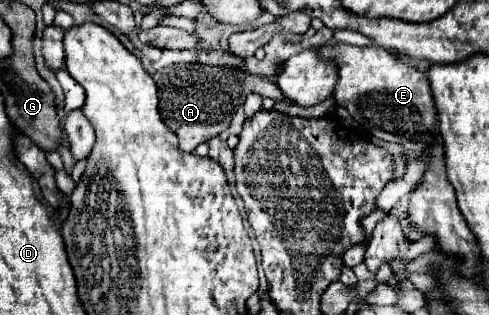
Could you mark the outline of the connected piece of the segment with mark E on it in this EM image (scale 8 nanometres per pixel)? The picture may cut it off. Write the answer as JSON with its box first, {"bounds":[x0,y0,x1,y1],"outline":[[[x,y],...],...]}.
{"bounds":[314,38,436,212],"outline":[[[330,38],[328,42],[314,46],[314,50],[322,60],[330,60],[338,68],[338,82],[332,92],[336,106],[346,108],[350,116],[372,136],[386,142],[398,142],[408,156],[404,178],[398,182],[388,182],[384,192],[378,196],[376,210],[388,212],[390,206],[414,190],[422,172],[426,170],[422,152],[428,150],[432,142],[432,130],[436,128],[436,106],[432,100],[430,84],[426,76],[408,60],[402,60],[394,52],[380,46],[360,48]]]}

